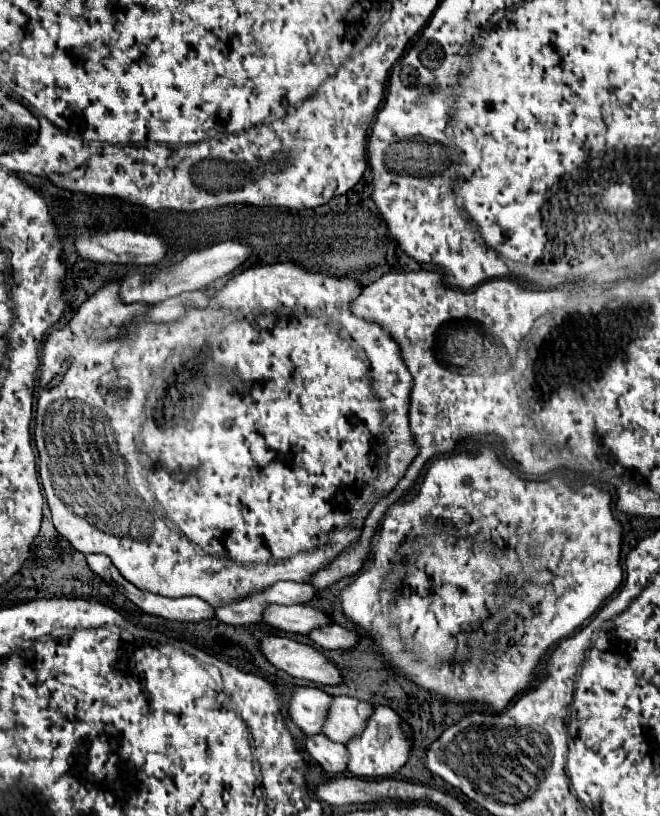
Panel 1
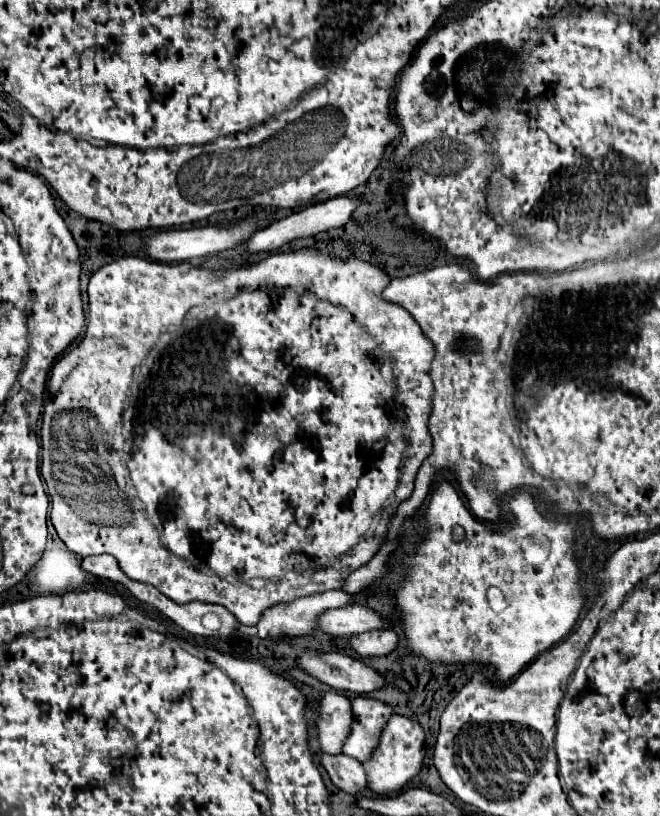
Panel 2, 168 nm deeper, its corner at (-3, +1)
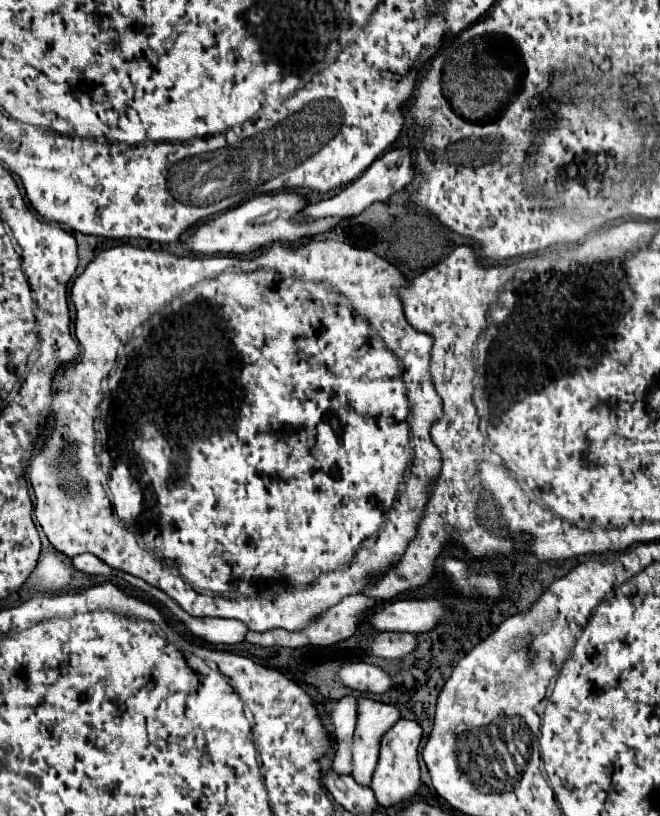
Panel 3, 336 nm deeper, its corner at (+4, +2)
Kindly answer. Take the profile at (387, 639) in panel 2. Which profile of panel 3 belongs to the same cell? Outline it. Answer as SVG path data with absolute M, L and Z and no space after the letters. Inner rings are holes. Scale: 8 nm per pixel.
M383 632L371 644L371 652L381 658L403 658L417 648L417 636L409 632Z

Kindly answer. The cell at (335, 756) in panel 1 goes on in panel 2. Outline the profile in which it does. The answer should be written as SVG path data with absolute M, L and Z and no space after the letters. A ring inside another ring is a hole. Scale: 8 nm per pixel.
M322 753L320 757L322 767L328 771L332 783L340 787L346 793L362 793L366 791L366 775L362 769L362 763L354 757L348 757L344 753L340 755L328 755Z

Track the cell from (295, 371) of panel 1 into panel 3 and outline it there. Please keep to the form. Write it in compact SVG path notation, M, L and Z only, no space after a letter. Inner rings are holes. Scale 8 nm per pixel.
M311 240L311 242L307 242L305 246L297 246L297 248L275 243L270 249L267 248L267 250L263 250L261 254L249 256L249 259L247 258L247 260L249 260L249 266L233 266L233 258L239 257L175 256L175 254L163 252L163 250L141 250L141 248L135 248L135 246L129 246L129 244L121 244L121 246L103 250L93 262L89 262L89 266L85 268L85 272L83 272L81 276L77 276L77 280L75 280L73 286L71 286L71 302L73 302L73 306L75 306L74 329L75 336L79 341L81 356L79 356L73 364L69 364L67 368L63 368L61 374L55 376L55 402L53 402L53 416L55 416L55 420L53 420L53 428L51 428L51 434L47 434L45 440L39 444L39 448L33 452L33 458L31 458L31 464L29 464L29 480L31 480L31 486L33 486L33 490L35 490L33 514L35 514L37 522L41 524L41 528L43 528L47 540L49 540L61 554L65 554L65 556L69 556L69 558L73 558L73 556L77 556L77 554L85 554L85 552L95 554L95 556L101 558L105 564L109 564L109 566L113 566L113 568L119 568L119 570L123 570L123 572L127 572L127 574L133 574L133 576L145 580L147 584L151 584L151 586L155 586L155 588L163 590L165 594L169 594L169 596L171 596L185 612L189 612L191 616L199 616L199 618L201 618L201 616L237 618L237 620L245 622L245 624L249 626L249 630L253 630L253 632L265 632L265 630L273 630L273 628L283 628L283 630L293 632L293 630L303 630L309 622L313 622L313 618L317 618L317 614L323 614L325 610L329 610L329 606L335 606L341 598L345 598L345 596L349 596L349 594L357 594L357 592L361 592L365 586L369 586L373 580L381 578L381 574L385 574L391 566L395 566L395 564L401 560L401 556L405 554L405 550L407 550L411 538L417 534L417 526L419 526L419 522L421 522L421 518L423 518L423 512L425 512L425 502L429 500L429 486L437 480L439 462L441 462L441 460L439 460L439 452L435 450L433 440L431 440L431 436L429 436L433 422L437 422L437 420L441 418L441 414L443 414L441 398L439 398L439 394L435 392L435 386L433 386L433 380L431 380L431 372L429 372L429 360L431 360L433 338L431 338L429 334L425 334L425 332L417 332L417 330L405 320L403 304L401 304L399 292L401 292L401 288L407 288L409 282L405 280L403 272L401 272L397 266L389 264L385 258L373 254L371 250L355 248L355 246L349 246L349 244L345 244L345 242L337 242L337 240ZM211 260L213 260L213 262L211 262ZM223 260L231 260L231 268L225 268L225 264L221 264ZM289 271L291 271L291 274L295 274L297 278L291 276L291 274L287 276L286 273ZM281 272L284 274L281 274ZM211 274L213 274L213 276L211 276ZM299 278L301 278L301 280L299 280ZM204 280L205 282L202 282ZM313 280L315 280L315 282L313 282ZM197 282L199 282L199 286L193 288L193 290L189 290L189 288L195 286ZM325 282L327 282L327 284L325 284ZM183 290L189 290L189 292L181 294ZM335 290L337 290L337 292L335 292ZM179 294L181 294L181 298L175 298L175 300L173 300L173 296L179 296ZM343 294L345 294L347 298L345 298ZM349 298L353 300L353 304L349 302ZM171 300L173 300L173 302L171 302ZM169 302L171 302L171 304L169 304ZM165 304L169 304L169 306L165 306ZM163 306L165 306L165 308L163 308ZM353 306L355 306L355 308L353 308ZM161 308L163 308L163 310L161 310ZM155 312L157 312L157 314L155 314ZM359 312L361 312L361 314L359 314ZM153 314L155 314L155 316L153 316ZM149 316L153 316L153 318L147 320ZM365 318L367 318L373 326L371 326ZM145 320L147 320L147 322L145 322ZM141 322L145 322L145 324L141 324ZM139 324L141 324L141 326L139 326ZM137 326L139 326L139 328L137 328ZM135 328L137 328L137 332L133 334ZM131 334L133 334L133 338L131 338ZM379 334L385 334L385 340L387 340L387 344L389 344L389 348L391 348L393 352L385 346L385 340L383 340ZM129 338L131 338L131 340L129 340ZM127 340L129 340L129 342L127 342ZM121 342L123 342L123 344L127 342L127 344L123 346L123 352L117 356L117 350L119 350ZM115 358L117 358L117 368L115 368L115 376L111 376L111 378L123 378L123 380L117 380L117 386L115 386L113 390L107 390L107 398L109 398L107 432L109 432L109 440L107 440L107 444L105 444L103 448L109 452L111 462L109 462L109 468L107 468L107 472L105 473L101 470L101 466L95 462L95 458L93 458L93 440L95 440L93 420L97 418L97 406L99 406L99 402L101 402L101 380L109 377L110 370L113 368L113 364L115 364ZM403 368L405 368L405 372L407 372L407 386L405 386L405 382L403 382ZM73 374L77 374L77 376L73 376ZM407 388L409 388L409 392L407 392ZM407 396L409 396L409 400L407 400ZM409 402L411 402L411 416L409 416ZM407 418L409 418L409 424L407 424ZM409 428L411 428L411 432L409 432ZM423 432L425 432L425 436L423 436ZM411 448L413 450L411 450ZM409 452L413 454L411 466L409 466L409 458L411 458ZM407 466L409 466L409 470L407 470ZM405 470L407 470L407 474L405 474ZM403 474L405 474L405 486L403 486L403 490L401 490ZM399 490L401 490L401 494L399 494ZM397 494L399 494L399 496L397 496ZM395 498L397 498L397 500L395 500ZM393 502L395 502L395 504L393 504ZM111 506L113 506L113 508L111 508ZM391 506L393 506L393 508L391 508ZM409 506L411 506L411 508L409 508ZM413 506L415 506L415 508L413 508ZM387 512L389 512L389 514L387 514ZM385 516L387 516L387 520L385 520ZM383 522L385 522L385 526L383 526ZM127 526L129 526L133 532L131 532ZM381 526L383 526L383 530L379 532ZM359 548L365 548L365 550L359 552ZM357 552L359 552L359 554L357 554ZM153 554L157 554L157 558L155 558ZM353 556L355 556L355 558L353 558ZM159 558L161 558L161 560L159 560ZM351 560L353 560L353 564L349 564ZM163 562L169 562L169 566L173 566L173 570L177 570L179 574L173 574L173 572L169 570L169 566L165 566ZM345 564L349 564L349 566L345 566ZM341 566L345 566L345 568L343 568L343 570L337 570L337 568L341 568ZM333 570L335 570L335 572L333 572ZM327 572L329 572L329 574L327 574ZM183 580L187 580L187 582L183 582ZM313 580L315 580L315 582L313 582ZM311 582L313 582L313 584L311 584ZM309 584L311 584L311 586L309 586ZM305 588L307 588L307 590L304 590ZM195 590L205 590L205 596L195 594ZM279 595L281 595L281 598L277 598ZM211 596L213 596L213 598L211 598ZM257 596L259 596L259 598L267 598L267 600L261 602ZM274 598L277 598L277 600L271 602Z

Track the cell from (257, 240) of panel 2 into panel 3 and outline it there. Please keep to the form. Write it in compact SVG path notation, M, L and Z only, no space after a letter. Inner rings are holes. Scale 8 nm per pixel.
M397 148L397 150L391 150L387 152L385 156L377 158L357 180L353 180L351 184L343 186L339 194L335 196L329 196L321 202L315 202L315 204L309 204L301 216L311 216L311 218L327 218L327 216L357 216L361 214L365 208L369 208L373 202L377 200L387 200L391 194L403 190L407 184L411 184L415 178L415 168L413 168L413 162L411 162L411 152L407 148Z

